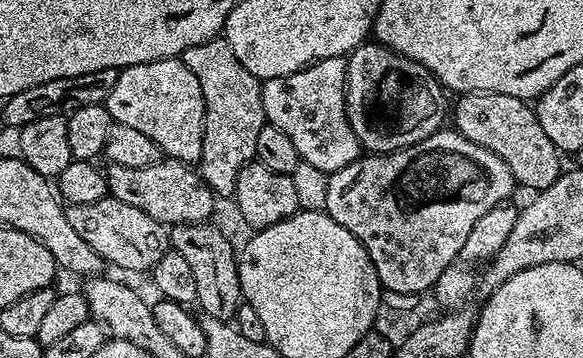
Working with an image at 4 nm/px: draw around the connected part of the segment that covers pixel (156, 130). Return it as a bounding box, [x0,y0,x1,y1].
[104,57,204,166]

